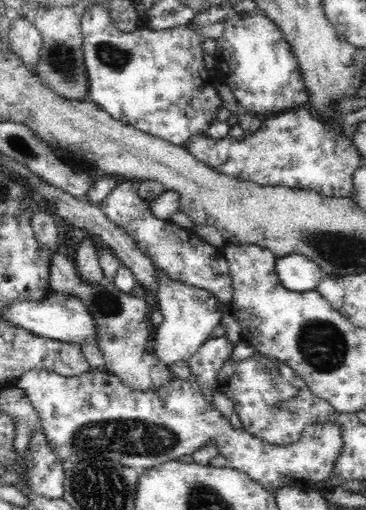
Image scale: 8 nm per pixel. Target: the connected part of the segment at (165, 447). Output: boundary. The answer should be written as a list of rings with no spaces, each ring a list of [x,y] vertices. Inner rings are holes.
[[[33,369],[25,372],[17,380],[21,388],[39,414],[41,428],[54,453],[61,457],[63,468],[67,464],[101,456],[131,468],[151,468],[163,461],[177,460],[180,456],[193,455],[205,444],[215,444],[219,454],[225,456],[228,465],[235,470],[246,472],[251,479],[259,482],[269,492],[282,488],[311,489],[315,484],[325,482],[337,467],[343,451],[342,425],[337,422],[315,423],[300,431],[300,437],[287,445],[273,445],[247,432],[245,427],[234,428],[231,420],[223,416],[211,404],[211,398],[202,392],[198,377],[191,373],[187,380],[173,375],[164,385],[150,386],[148,389],[135,389],[125,385],[122,378],[114,373],[91,369],[80,376],[60,376],[48,369]]]

